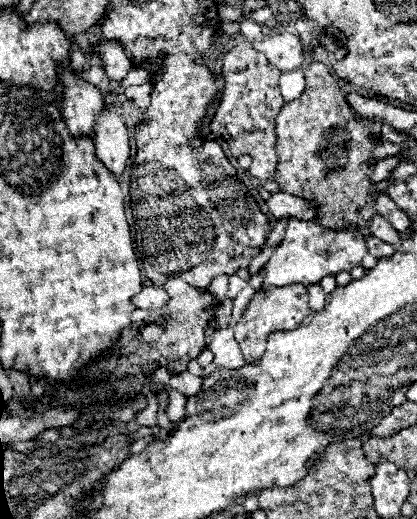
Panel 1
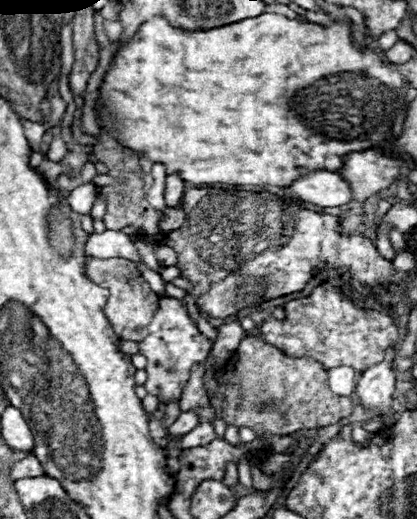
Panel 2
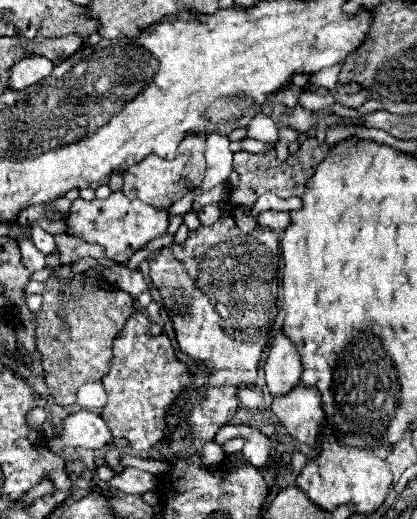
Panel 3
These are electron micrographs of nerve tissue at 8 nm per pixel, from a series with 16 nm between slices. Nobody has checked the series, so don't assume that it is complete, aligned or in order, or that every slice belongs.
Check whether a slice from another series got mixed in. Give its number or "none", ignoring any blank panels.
none

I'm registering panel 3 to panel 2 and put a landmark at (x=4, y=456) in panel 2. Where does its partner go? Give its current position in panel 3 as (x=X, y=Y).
(x=2, y=62)

